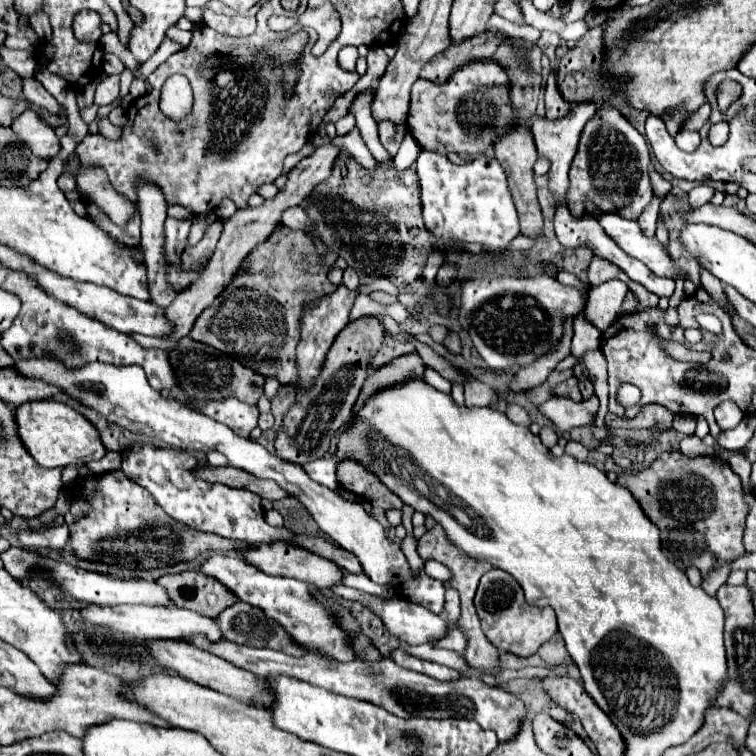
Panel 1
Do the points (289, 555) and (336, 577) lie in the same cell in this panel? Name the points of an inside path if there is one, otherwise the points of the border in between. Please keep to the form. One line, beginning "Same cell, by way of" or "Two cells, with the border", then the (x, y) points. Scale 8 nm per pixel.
Same cell, by way of (312, 563)

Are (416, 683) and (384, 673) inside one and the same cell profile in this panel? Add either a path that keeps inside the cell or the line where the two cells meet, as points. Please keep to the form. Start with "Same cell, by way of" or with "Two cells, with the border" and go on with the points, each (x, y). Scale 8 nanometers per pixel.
Same cell, by way of (400, 676)

